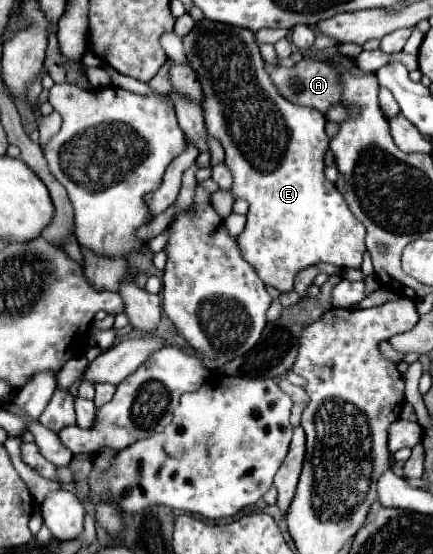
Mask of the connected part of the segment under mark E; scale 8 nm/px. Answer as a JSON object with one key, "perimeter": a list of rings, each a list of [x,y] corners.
{"perimeter":[[[202,19],[184,37],[184,51],[188,65],[202,83],[206,133],[218,139],[226,149],[226,165],[234,175],[230,191],[236,199],[246,199],[250,203],[246,227],[238,237],[242,257],[258,271],[266,285],[274,285],[278,291],[292,291],[298,271],[316,263],[332,263],[344,269],[360,267],[366,251],[364,225],[352,217],[344,197],[324,175],[324,153],[328,149],[324,115],[318,109],[302,107],[282,97],[266,73],[254,33],[248,29]]]}

